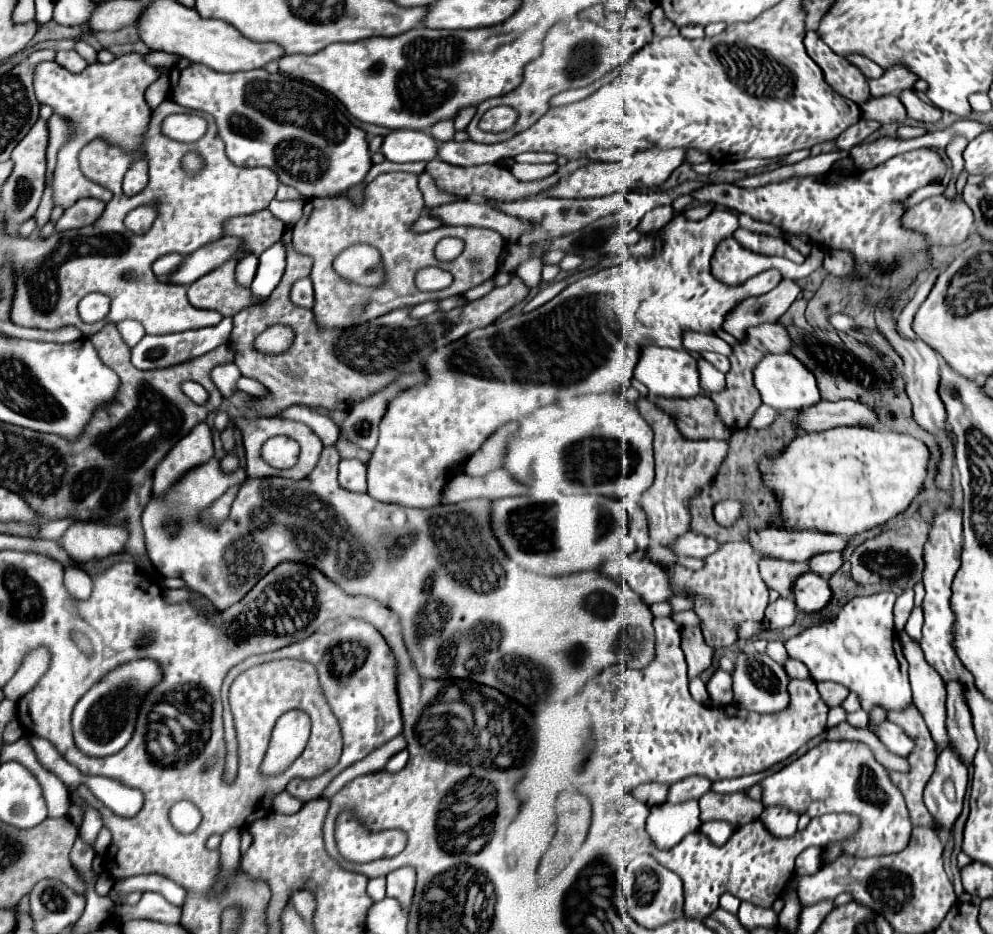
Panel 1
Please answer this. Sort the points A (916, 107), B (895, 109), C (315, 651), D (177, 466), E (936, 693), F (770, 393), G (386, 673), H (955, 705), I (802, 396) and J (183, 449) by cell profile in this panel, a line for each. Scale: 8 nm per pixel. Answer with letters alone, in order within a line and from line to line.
A
B
C G
D J
E
F I
H

